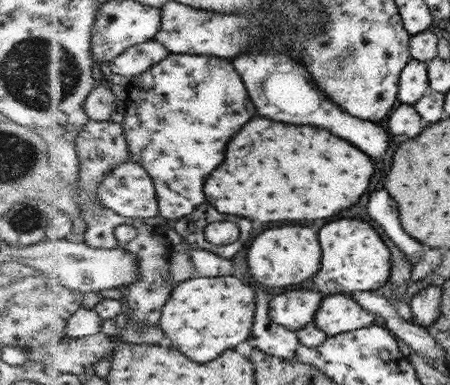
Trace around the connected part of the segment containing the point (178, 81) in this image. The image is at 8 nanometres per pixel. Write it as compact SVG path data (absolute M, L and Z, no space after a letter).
M170 53L170 56L166 60L162 60L160 64L152 67L148 72L137 76L133 79L132 84L128 86L128 99L126 100L126 119L124 122L125 134L131 150L131 159L146 169L149 170L154 182L157 184L157 193L161 204L161 214L170 220L171 223L177 219L182 221L184 216L192 214L198 210L200 204L206 202L206 180L212 176L214 170L218 170L224 160L226 160L226 154L228 154L228 144L230 140L248 124L252 122L252 118L258 114L256 110L256 104L252 102L250 98L251 94L248 92L248 87L245 83L245 77L241 75L241 72L237 69L237 65L233 63L231 59L225 59L217 56L210 55L187 55L187 54L174 54Z

